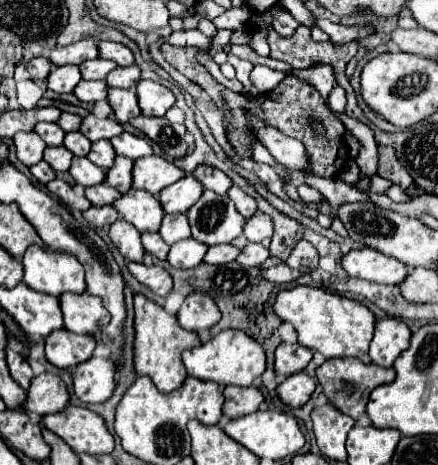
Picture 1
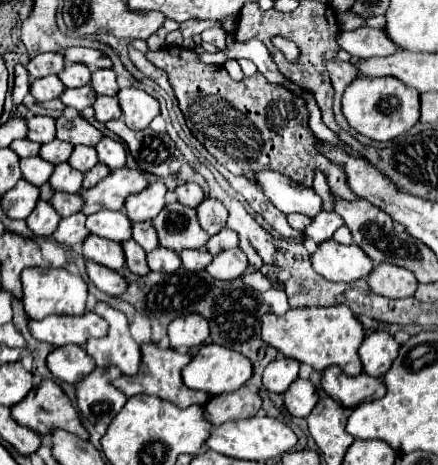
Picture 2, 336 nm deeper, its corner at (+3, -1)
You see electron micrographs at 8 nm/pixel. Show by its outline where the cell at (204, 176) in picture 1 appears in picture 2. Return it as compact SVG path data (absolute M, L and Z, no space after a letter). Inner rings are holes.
M184 183L180 187L174 189L178 203L186 205L186 207L198 207L204 201L204 193L196 183Z

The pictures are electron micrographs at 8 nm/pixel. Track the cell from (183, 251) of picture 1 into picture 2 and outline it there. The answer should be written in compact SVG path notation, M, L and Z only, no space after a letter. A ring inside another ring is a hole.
M154 249L146 255L146 263L150 267L150 271L166 271L166 273L172 273L174 269L178 269L182 265L178 253L170 251L170 249Z

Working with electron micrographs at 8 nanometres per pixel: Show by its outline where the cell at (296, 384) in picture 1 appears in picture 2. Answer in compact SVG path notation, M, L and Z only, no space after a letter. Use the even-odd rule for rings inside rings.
M296 379L290 389L284 393L284 405L294 417L308 417L318 401L316 387L310 381Z

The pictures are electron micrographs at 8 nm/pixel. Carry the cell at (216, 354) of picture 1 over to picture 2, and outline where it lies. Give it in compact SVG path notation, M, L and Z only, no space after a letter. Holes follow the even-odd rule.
M202 345L182 371L190 389L206 391L210 397L240 389L252 375L252 363L238 351L222 345Z

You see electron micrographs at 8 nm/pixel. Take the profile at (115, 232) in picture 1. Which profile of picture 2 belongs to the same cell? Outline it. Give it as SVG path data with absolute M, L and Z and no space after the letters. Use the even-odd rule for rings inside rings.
M88 235L82 245L82 255L88 261L96 261L108 269L120 271L124 267L122 245L114 245L114 241L100 241L100 237Z

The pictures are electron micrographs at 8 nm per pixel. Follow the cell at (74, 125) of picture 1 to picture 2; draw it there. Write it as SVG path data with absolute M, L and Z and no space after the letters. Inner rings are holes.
M28 117L26 119L26 125L28 125L28 135L26 139L30 141L36 141L40 145L48 143L54 139L54 133L56 133L56 127L54 127L54 119L52 117Z

